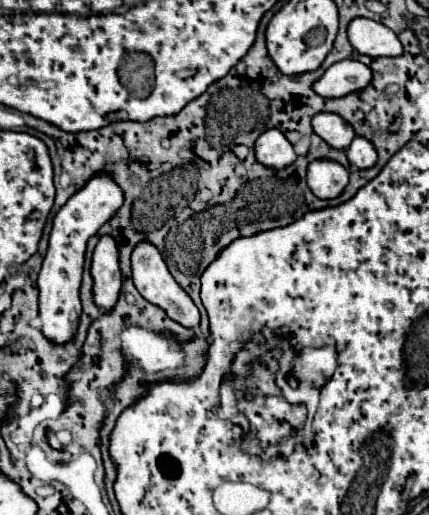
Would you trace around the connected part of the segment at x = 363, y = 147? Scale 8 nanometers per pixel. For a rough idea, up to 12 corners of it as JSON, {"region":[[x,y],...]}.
{"region":[[355,136],[347,148],[351,166],[373,168],[377,152],[367,138]]}

